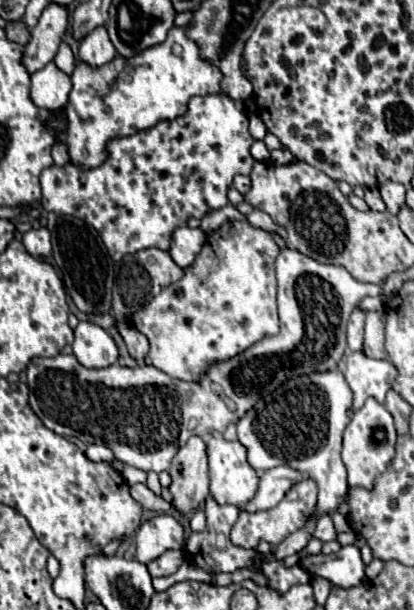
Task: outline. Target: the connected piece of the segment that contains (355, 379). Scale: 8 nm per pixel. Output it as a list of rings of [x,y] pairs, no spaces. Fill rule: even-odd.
[[[352,352],[346,360],[344,376],[354,392],[354,408],[360,408],[370,396],[382,404],[398,370],[390,360],[376,360],[368,358],[364,352]]]

